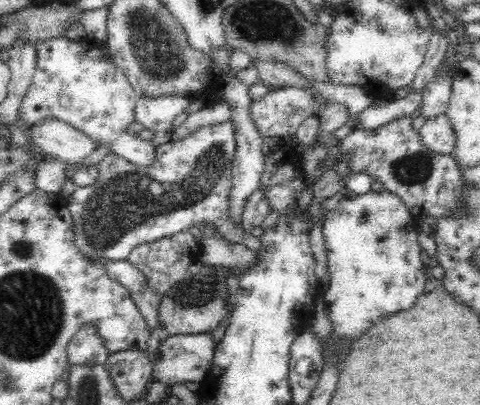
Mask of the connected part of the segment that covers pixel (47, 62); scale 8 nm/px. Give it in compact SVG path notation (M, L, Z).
M63 36L35 44L35 71L23 98L20 118L28 128L54 118L135 166L154 164L156 147L128 129L135 122L138 100L132 85L105 49L99 48L99 44L94 48L88 46L88 42L72 41Z

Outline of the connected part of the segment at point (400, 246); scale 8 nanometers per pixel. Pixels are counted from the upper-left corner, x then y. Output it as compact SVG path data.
M385 189L380 193L368 192L352 198L341 196L337 209L326 212L322 235L326 246L329 284L323 288L322 297L333 332L342 341L352 342L384 316L412 308L418 296L424 293L428 278L424 275L425 266L420 259L421 248L416 229L416 219L408 207Z

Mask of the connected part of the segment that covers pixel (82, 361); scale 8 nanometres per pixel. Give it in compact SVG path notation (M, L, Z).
M85 324L79 328L69 342L67 348L68 364L72 365L104 365L109 357L109 349L102 343L102 337L98 336L96 327Z

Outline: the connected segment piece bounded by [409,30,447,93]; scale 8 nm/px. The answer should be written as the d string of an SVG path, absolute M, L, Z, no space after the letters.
M434 30L430 37L424 62L416 73L415 79L409 84L409 91L423 93L425 86L433 79L435 72L446 57L446 32Z

